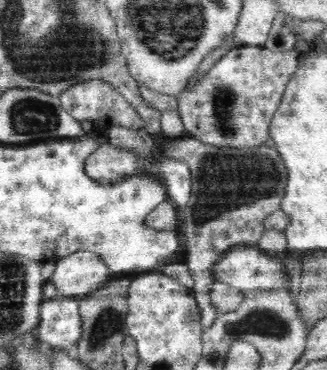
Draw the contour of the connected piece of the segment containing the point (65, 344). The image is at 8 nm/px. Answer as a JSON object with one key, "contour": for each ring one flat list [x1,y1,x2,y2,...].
{"contour":[[58,295,58,298,44,301,41,305,40,324,34,335,41,345,68,352,72,347,77,346,81,338,82,322,79,298]]}

